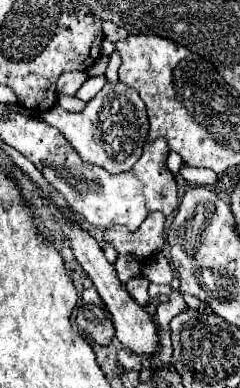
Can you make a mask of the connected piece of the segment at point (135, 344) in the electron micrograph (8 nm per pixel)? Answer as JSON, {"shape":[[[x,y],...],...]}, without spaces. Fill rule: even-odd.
{"shape":[[[66,224],[66,226],[64,226],[64,234],[66,234],[66,238],[70,240],[70,246],[72,246],[72,252],[74,252],[76,260],[78,260],[78,264],[80,264],[82,270],[92,278],[94,288],[98,290],[98,294],[100,294],[100,298],[104,300],[108,312],[112,314],[112,322],[114,322],[114,328],[116,328],[116,338],[120,340],[120,344],[122,344],[124,348],[128,348],[130,352],[140,354],[140,356],[150,356],[152,352],[156,352],[158,346],[160,346],[160,338],[156,336],[156,328],[154,328],[154,324],[152,324],[150,314],[148,314],[142,306],[138,306],[138,304],[132,300],[132,296],[126,292],[126,288],[120,284],[120,280],[116,278],[116,270],[114,270],[114,266],[104,258],[104,252],[102,252],[100,244],[98,244],[86,230],[82,230],[82,228],[76,226],[76,224],[74,224],[74,226],[72,226],[72,224]]]}

